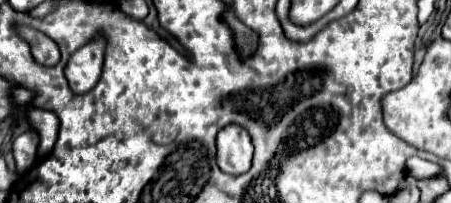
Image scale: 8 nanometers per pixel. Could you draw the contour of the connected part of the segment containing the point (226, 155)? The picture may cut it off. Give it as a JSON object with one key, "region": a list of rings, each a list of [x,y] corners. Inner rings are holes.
{"region":[[[227,125],[217,133],[217,165],[229,175],[249,171],[253,157],[251,137],[241,125]]]}

